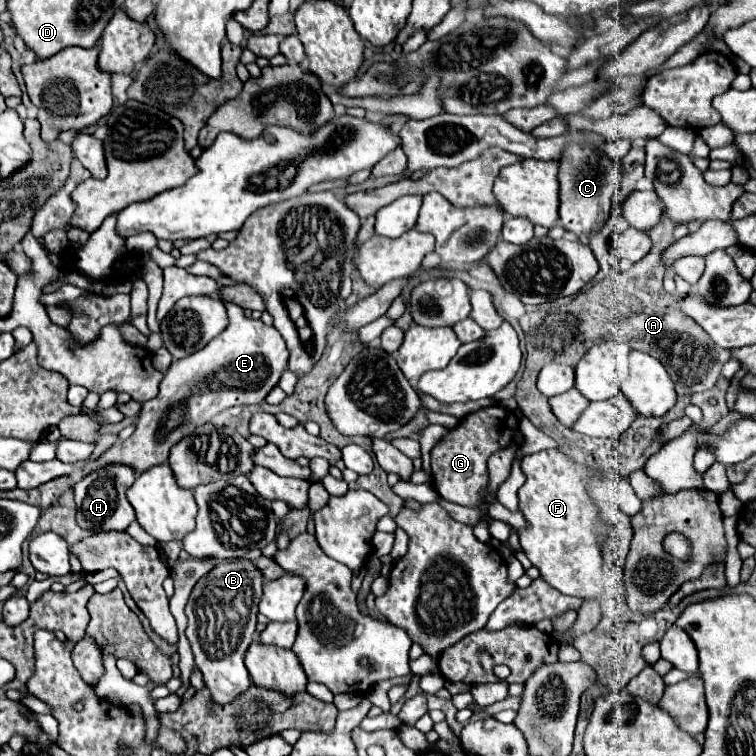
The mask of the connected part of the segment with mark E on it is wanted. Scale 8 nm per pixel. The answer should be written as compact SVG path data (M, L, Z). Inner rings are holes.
M225 301L225 309L229 317L227 329L197 353L175 359L159 385L159 395L143 403L143 417L139 415L133 435L109 447L97 461L87 463L83 473L91 473L109 463L125 463L137 473L143 473L153 465L165 463L175 443L209 423L217 413L235 405L261 403L267 397L287 365L285 341L275 327L265 325L261 319L247 317L239 305Z

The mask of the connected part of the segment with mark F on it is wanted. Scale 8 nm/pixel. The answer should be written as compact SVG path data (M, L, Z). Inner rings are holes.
M557 449L525 455L521 467L527 481L519 489L519 511L531 525L527 531L519 531L519 543L525 555L539 569L541 577L561 593L599 599L603 595L603 569L599 537L593 529L597 507L585 491L587 469L575 465Z

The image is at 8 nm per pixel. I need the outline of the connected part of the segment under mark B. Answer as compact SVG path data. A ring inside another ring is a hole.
M223 559L193 587L187 613L185 635L195 655L195 665L203 673L203 681L211 697L219 705L233 703L251 687L251 677L245 667L245 653L253 643L257 605L263 595L263 573L249 559ZM247 627L247 629L243 629ZM223 631L223 637L219 635Z

